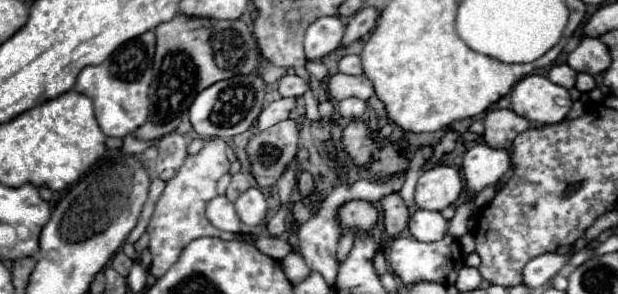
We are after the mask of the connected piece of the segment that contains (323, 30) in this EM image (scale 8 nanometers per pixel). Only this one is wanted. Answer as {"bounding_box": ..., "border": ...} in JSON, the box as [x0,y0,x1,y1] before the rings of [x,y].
{"bounding_box":[304,16,344,60],"border":[[[324,16],[318,18],[308,30],[304,38],[304,50],[308,60],[320,60],[332,50],[336,50],[344,36],[344,24],[340,18]]]}

